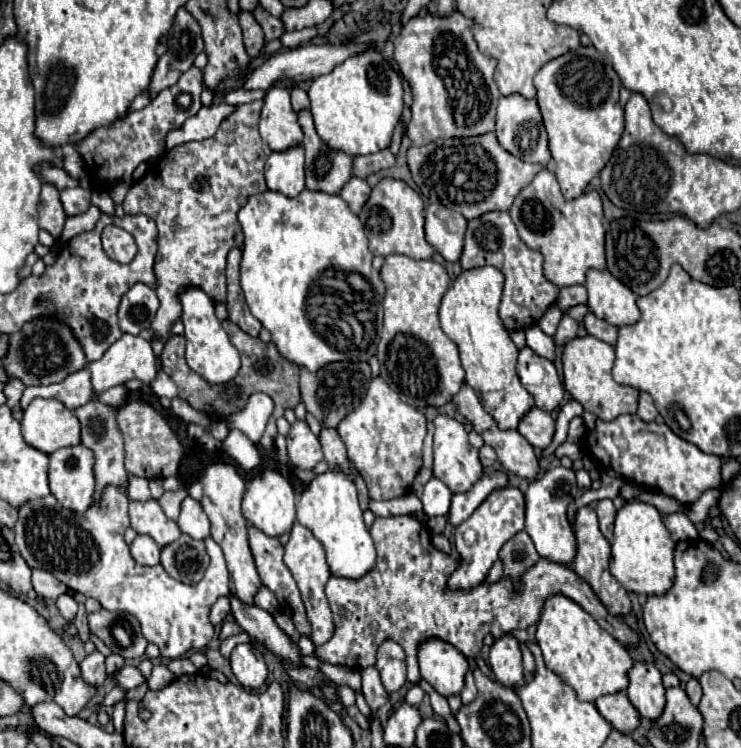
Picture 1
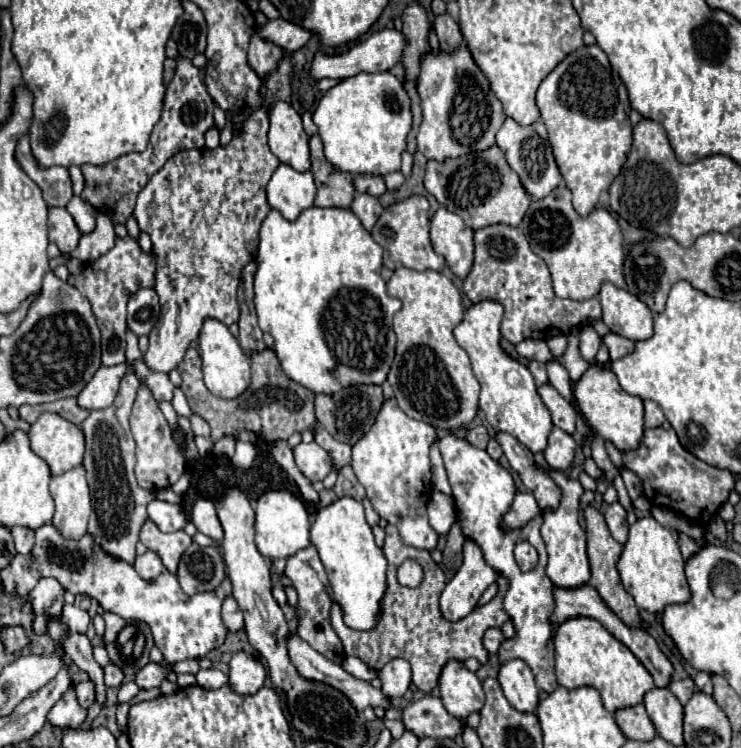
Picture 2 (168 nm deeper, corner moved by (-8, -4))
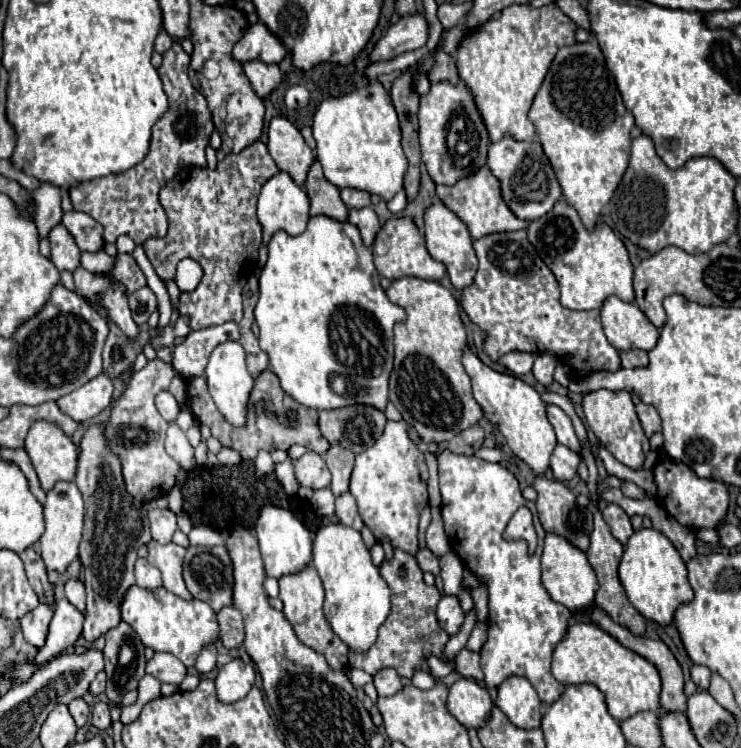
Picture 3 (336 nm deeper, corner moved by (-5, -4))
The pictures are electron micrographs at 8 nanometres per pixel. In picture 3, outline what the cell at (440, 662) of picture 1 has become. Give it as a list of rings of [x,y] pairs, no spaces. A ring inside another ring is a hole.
[[[460,678],[448,688],[448,712],[466,728],[480,728],[492,708],[492,698],[476,680]]]

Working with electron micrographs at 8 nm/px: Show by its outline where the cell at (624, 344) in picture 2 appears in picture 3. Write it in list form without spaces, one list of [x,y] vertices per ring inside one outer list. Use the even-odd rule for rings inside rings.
[[[624,350],[620,352],[620,360],[624,368],[638,368],[648,364],[648,354],[644,350]]]

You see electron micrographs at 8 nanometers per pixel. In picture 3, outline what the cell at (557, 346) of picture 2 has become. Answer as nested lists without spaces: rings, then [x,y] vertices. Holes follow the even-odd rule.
[[[546,352],[538,354],[538,358],[536,358],[536,362],[534,362],[532,372],[534,372],[534,376],[536,376],[536,380],[538,380],[540,384],[548,386],[548,384],[552,382],[552,374],[554,374],[556,362],[558,362],[558,358],[556,358],[556,356],[552,356],[552,354],[546,354]]]

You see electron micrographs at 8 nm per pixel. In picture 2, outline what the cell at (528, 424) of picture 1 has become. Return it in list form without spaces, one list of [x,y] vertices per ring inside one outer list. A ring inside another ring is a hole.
[[[553,428],[549,436],[549,446],[545,450],[545,460],[555,470],[567,470],[573,464],[575,450],[577,450],[575,440],[567,432]]]

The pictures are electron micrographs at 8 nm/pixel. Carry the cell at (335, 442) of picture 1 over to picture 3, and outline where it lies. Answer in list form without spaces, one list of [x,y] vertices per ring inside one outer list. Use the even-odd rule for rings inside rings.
[[[344,492],[336,498],[336,516],[340,518],[342,524],[346,526],[352,526],[356,530],[360,530],[364,524],[362,524],[362,518],[358,514],[358,506],[356,506],[356,500],[350,492]]]

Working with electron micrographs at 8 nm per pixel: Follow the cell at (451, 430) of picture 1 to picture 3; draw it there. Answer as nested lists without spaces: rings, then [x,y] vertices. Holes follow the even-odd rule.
[[[448,448],[438,456],[438,474],[440,474],[440,492],[442,492],[442,518],[444,528],[450,538],[452,550],[462,558],[464,566],[470,568],[486,586],[488,586],[488,642],[484,644],[484,682],[490,688],[502,684],[504,678],[518,674],[530,680],[544,704],[552,704],[562,692],[560,684],[552,672],[552,652],[562,640],[568,622],[570,610],[562,604],[556,604],[540,580],[540,556],[544,528],[536,518],[534,502],[522,498],[518,480],[514,474],[502,466],[484,462],[478,456],[454,454]],[[526,506],[534,516],[534,528],[538,534],[538,548],[528,556],[526,542],[506,542],[502,532],[514,512]]]

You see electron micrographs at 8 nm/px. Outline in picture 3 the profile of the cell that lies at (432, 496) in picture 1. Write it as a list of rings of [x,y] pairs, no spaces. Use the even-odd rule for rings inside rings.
[[[432,506],[430,508],[432,512],[432,522],[426,530],[426,546],[436,554],[436,556],[442,556],[444,552],[448,552],[450,544],[448,544],[448,536],[444,536],[444,520],[440,516],[440,508],[438,506]]]

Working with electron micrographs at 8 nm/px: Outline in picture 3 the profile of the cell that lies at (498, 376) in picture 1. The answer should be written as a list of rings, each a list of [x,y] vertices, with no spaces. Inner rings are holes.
[[[468,344],[462,354],[462,364],[472,378],[472,390],[474,390],[474,400],[480,404],[484,416],[494,424],[506,438],[508,446],[512,448],[512,454],[520,460],[524,460],[536,474],[544,474],[548,468],[550,454],[556,446],[556,434],[552,424],[546,418],[546,404],[540,398],[540,394],[528,386],[524,380],[512,376],[512,374],[502,374],[486,366],[474,348]]]

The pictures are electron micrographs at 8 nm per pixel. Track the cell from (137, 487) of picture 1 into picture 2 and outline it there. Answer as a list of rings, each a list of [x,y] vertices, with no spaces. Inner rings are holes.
[[[157,498],[149,504],[149,520],[155,522],[161,532],[183,530],[187,524],[187,518],[179,504],[169,504]]]

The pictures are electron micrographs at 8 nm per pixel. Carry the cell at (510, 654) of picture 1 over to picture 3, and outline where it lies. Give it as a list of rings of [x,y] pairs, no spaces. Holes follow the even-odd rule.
[[[510,676],[498,686],[496,706],[518,728],[540,726],[540,698],[524,676]]]

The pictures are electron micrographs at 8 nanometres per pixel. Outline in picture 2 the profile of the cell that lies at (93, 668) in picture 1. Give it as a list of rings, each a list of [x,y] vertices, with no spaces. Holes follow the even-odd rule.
[[[91,680],[77,684],[77,686],[75,686],[75,694],[77,694],[79,704],[81,704],[85,710],[95,702],[95,686],[91,684]]]

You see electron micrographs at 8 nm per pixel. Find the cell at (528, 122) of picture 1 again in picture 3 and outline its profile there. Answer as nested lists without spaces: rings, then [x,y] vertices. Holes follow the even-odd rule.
[[[504,136],[502,140],[492,142],[488,150],[488,168],[502,182],[502,196],[510,210],[526,222],[544,216],[552,210],[556,200],[562,198],[562,188],[538,140],[520,142],[512,136]]]

